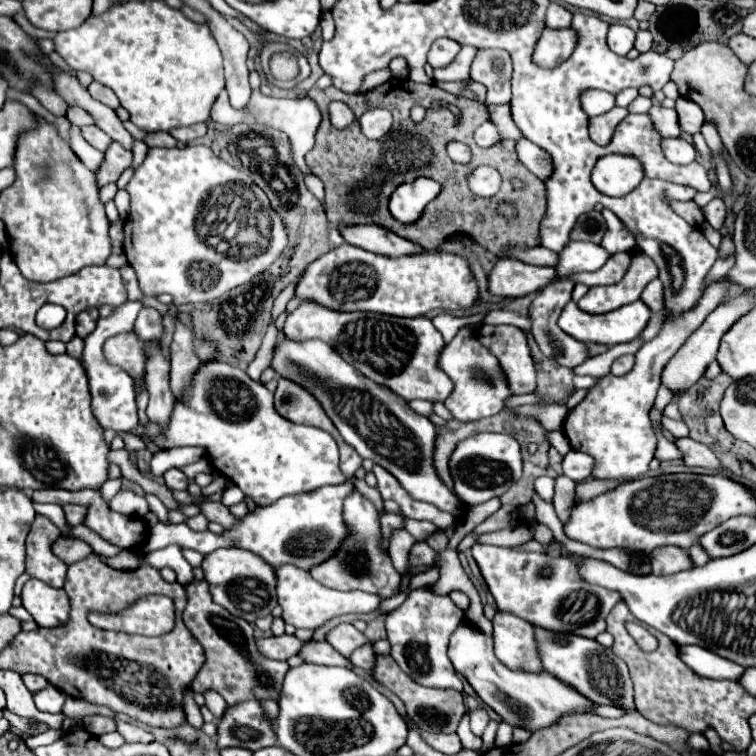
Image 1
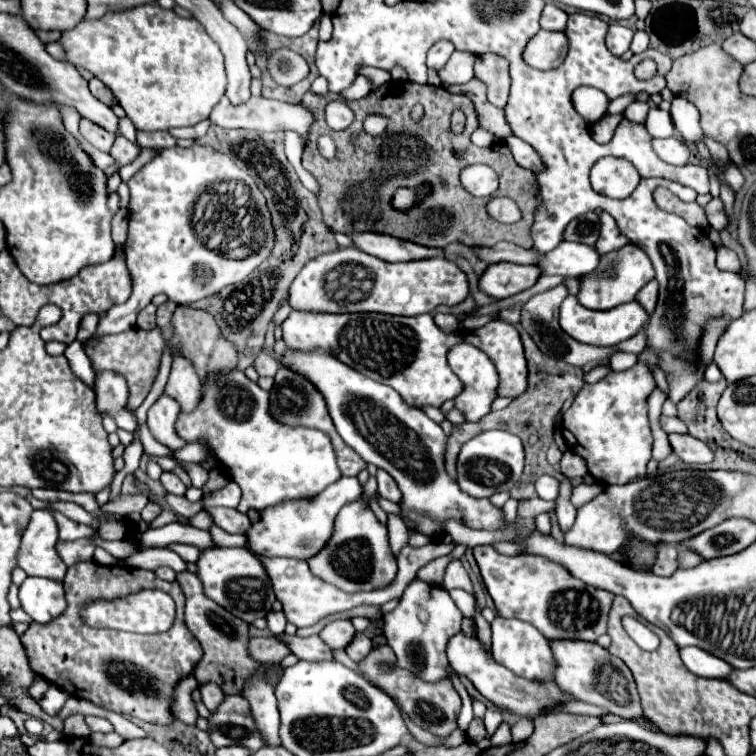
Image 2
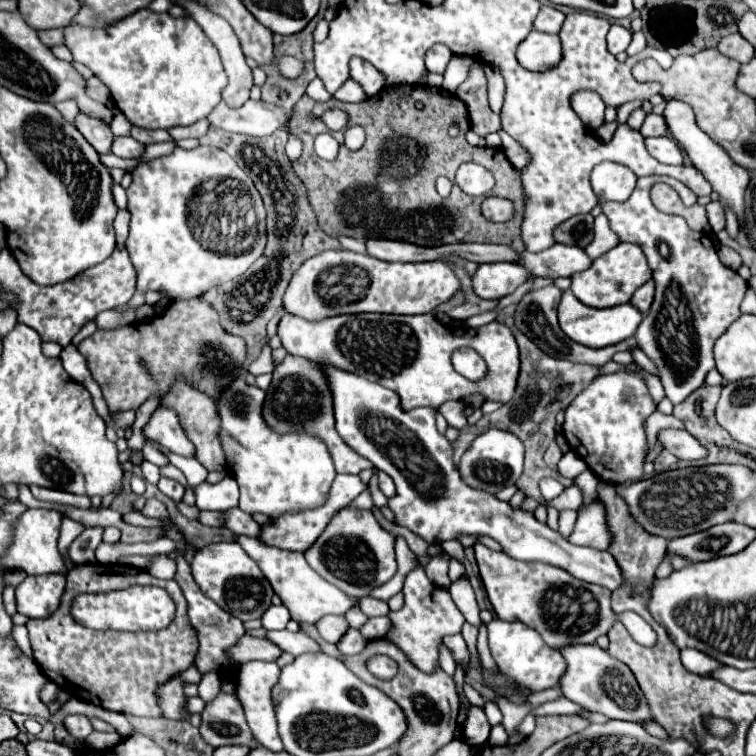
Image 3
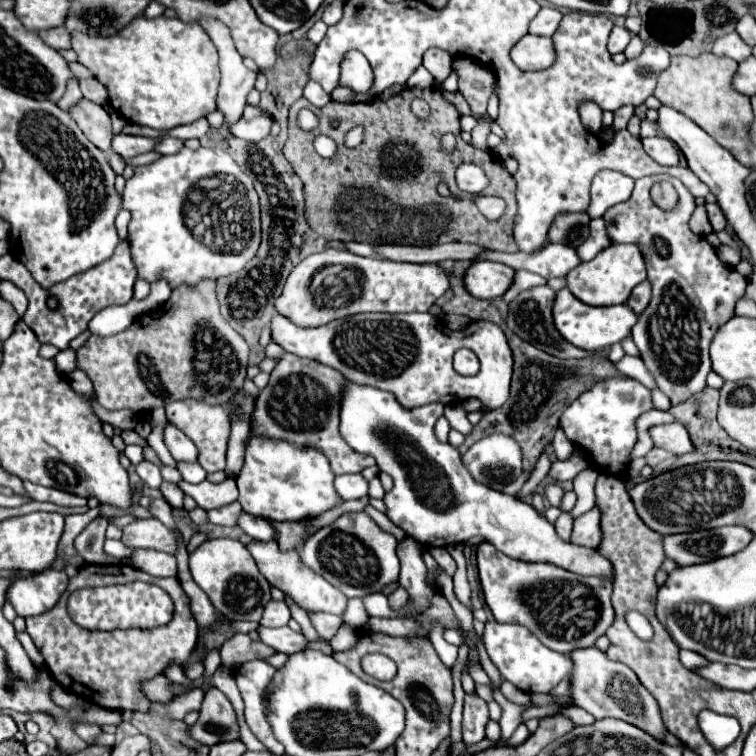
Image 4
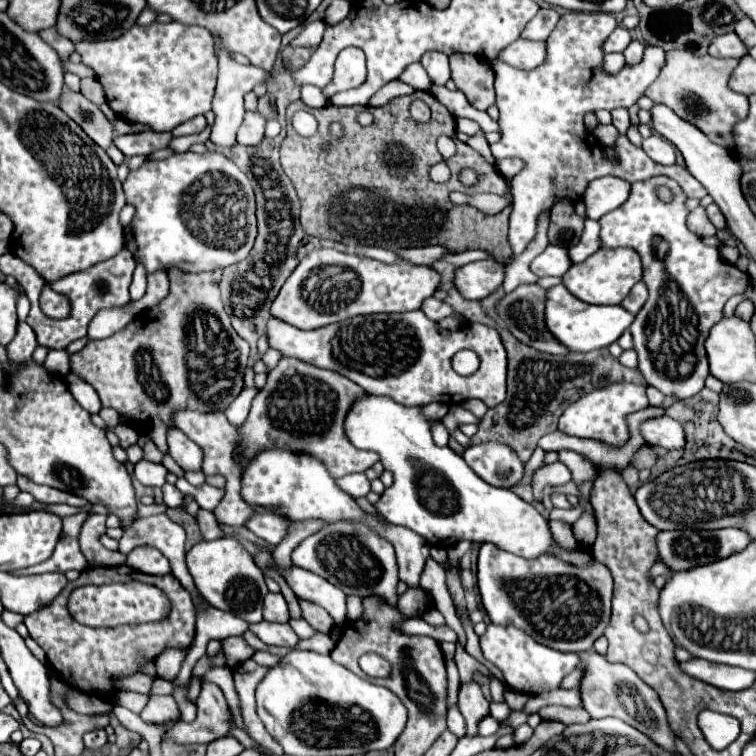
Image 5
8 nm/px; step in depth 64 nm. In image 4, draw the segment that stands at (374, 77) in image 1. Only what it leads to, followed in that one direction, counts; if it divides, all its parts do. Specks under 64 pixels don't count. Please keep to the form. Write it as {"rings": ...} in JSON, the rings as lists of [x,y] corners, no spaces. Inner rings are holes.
{"rings":[[[338,86],[332,93],[331,98],[338,102],[352,102],[356,92],[351,88],[346,88],[346,86]]]}

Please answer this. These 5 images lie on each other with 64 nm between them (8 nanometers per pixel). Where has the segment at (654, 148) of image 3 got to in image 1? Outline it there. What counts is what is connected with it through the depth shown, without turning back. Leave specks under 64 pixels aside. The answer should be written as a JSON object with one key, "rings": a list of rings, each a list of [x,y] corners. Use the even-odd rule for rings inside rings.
{"rings":[[[664,138],[662,140],[664,156],[674,164],[690,164],[696,160],[696,148],[684,138]]]}

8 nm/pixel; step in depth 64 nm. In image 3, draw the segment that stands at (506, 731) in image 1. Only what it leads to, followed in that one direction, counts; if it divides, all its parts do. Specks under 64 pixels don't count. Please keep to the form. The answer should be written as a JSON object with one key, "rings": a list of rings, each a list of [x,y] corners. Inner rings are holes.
{"rings":[[[502,724],[492,726],[492,730],[490,730],[490,738],[488,738],[488,744],[492,744],[492,746],[504,746],[506,742],[508,742],[508,734],[506,734],[506,730],[502,728]]]}

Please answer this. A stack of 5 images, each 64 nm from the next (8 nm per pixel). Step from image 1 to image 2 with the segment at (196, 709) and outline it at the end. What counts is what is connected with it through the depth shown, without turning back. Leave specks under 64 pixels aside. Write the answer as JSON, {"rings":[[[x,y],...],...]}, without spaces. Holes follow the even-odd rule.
{"rings":[[[188,674],[186,678],[182,678],[180,684],[174,686],[174,694],[172,694],[172,704],[170,704],[170,710],[172,710],[172,716],[176,720],[182,720],[188,725],[195,725],[199,714],[195,707],[195,702],[191,697],[191,693],[196,688],[196,676],[194,674]]]}

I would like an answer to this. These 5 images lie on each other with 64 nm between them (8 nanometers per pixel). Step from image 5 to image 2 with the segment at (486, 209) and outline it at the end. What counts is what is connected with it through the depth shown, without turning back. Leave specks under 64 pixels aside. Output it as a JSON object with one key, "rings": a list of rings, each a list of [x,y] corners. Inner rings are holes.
{"rings":[[[490,198],[486,204],[488,214],[498,222],[516,222],[518,220],[518,206],[510,198]]]}

